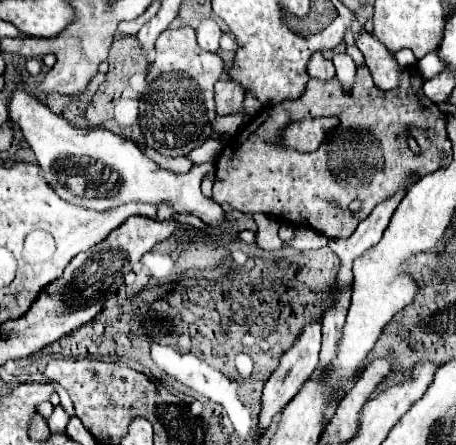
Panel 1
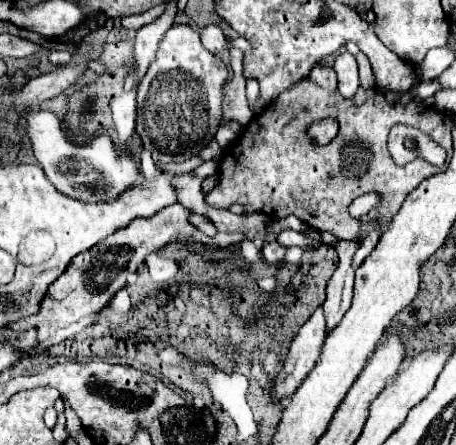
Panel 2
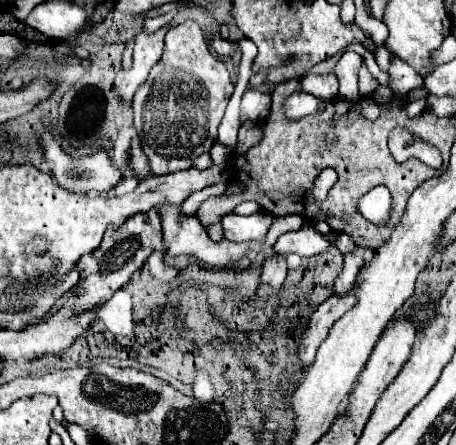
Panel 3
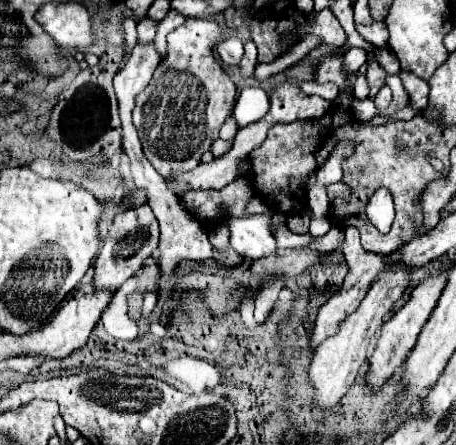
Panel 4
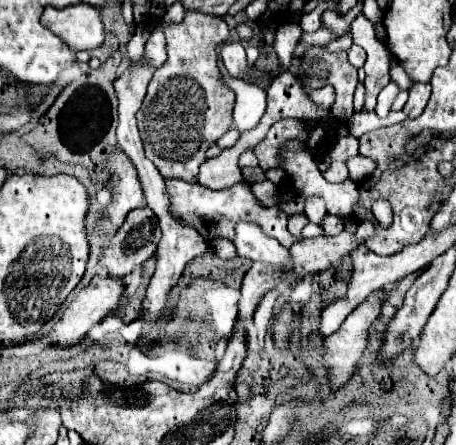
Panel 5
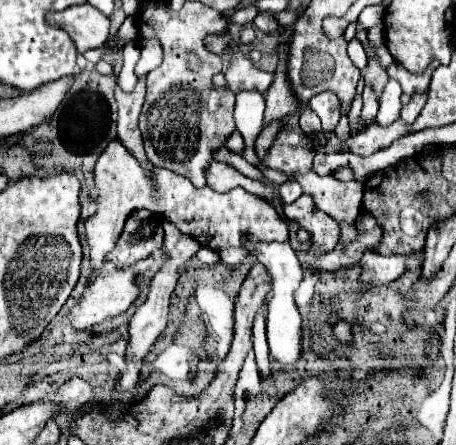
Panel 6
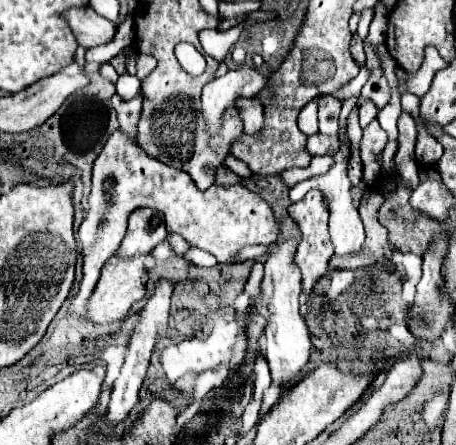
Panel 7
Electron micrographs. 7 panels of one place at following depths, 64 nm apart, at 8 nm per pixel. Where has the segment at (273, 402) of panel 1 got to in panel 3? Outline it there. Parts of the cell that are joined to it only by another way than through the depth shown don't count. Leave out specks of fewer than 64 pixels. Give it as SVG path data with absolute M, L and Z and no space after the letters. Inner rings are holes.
M354 282L354 286L346 294L334 294L334 296L330 296L310 316L308 328L302 334L302 344L300 344L300 350L298 350L304 368L308 368L312 364L318 346L328 336L328 332L334 326L334 322L338 318L342 318L344 312L348 312L350 308L354 308L354 304L356 304L356 290L358 290L358 284Z

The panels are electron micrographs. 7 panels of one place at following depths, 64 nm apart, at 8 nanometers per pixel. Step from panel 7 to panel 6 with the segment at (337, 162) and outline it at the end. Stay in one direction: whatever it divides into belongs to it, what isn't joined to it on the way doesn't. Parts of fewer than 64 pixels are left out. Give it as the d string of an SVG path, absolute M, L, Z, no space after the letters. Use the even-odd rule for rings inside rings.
M284 182L282 188L280 188L280 192L282 192L284 202L286 202L286 204L292 204L292 202L298 200L298 194L302 192L302 188L300 188L298 182ZM342 220L342 222L338 222L338 226L340 226L340 238L338 238L338 242L340 242L342 246L348 246L348 244L356 242L356 238L358 238L356 222L346 222L346 220Z

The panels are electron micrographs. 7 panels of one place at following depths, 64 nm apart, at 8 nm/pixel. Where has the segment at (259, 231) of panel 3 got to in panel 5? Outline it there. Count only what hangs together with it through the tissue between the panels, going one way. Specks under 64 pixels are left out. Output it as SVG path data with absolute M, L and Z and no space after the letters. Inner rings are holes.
M240 222L236 228L236 240L234 246L238 248L238 254L248 260L268 262L276 266L284 266L292 262L290 250L284 248L280 242L264 236L256 224L244 224Z

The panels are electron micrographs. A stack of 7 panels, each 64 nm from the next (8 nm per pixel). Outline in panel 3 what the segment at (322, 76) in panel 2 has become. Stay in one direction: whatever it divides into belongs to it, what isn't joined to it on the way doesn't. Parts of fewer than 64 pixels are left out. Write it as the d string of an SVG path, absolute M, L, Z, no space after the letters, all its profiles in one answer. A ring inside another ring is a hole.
M306 74L300 78L300 84L304 92L320 96L322 100L338 98L338 80L332 74Z

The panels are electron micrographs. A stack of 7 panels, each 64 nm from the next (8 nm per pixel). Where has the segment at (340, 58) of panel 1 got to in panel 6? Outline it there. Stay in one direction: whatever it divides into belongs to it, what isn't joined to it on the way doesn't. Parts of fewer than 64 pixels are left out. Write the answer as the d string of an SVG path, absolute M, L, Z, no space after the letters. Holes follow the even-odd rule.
M352 38L350 40L350 44L348 44L348 56L354 62L354 66L358 66L360 70L366 68L366 62L368 62L366 50L364 50L364 46L362 46L362 42L358 38Z

